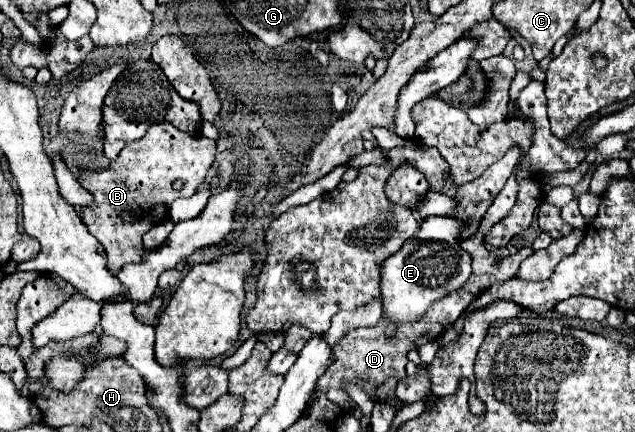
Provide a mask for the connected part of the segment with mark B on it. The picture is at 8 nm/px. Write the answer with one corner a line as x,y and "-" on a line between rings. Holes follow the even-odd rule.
160,123
150,127
142,139
128,143
116,161
110,161
106,169
78,171
80,185
94,197
94,201
82,209
80,217
88,225
90,233
104,245
108,271
112,275
116,275
126,263
142,261
142,255
146,251
142,243
144,233
166,219
172,201
180,197
192,197
196,193
214,161
214,153
216,141
202,135
188,135
170,123
-
176,179
182,179
186,183
184,189
174,189
-
146,203
154,203
148,213

